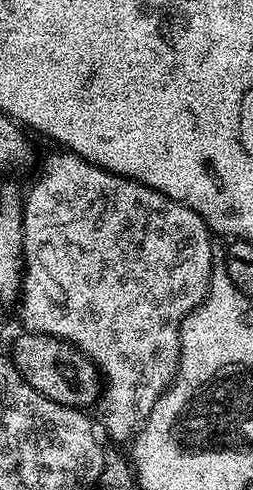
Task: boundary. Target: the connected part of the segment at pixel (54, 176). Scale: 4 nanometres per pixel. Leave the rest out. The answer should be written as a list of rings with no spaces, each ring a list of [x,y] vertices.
[[[56,151],[60,153],[52,153],[44,161],[44,166],[40,169],[40,174],[36,177],[36,182],[33,183],[29,189],[23,194],[24,198],[24,216],[27,218],[24,222],[24,283],[20,287],[18,294],[18,306],[20,305],[20,321],[24,324],[23,328],[30,333],[45,333],[51,337],[61,337],[63,341],[71,343],[75,349],[80,350],[90,358],[96,365],[97,369],[102,374],[102,400],[99,402],[98,410],[100,409],[100,421],[104,424],[104,429],[116,441],[124,441],[124,443],[131,442],[132,438],[136,436],[138,430],[144,426],[144,420],[148,418],[154,403],[164,393],[165,389],[172,384],[172,378],[176,376],[180,367],[180,324],[184,321],[184,316],[190,312],[191,309],[196,308],[204,302],[204,296],[208,294],[208,284],[212,278],[212,266],[214,258],[212,258],[212,240],[213,234],[210,232],[207,223],[202,219],[202,215],[198,215],[190,207],[186,207],[182,203],[178,203],[174,199],[170,199],[166,195],[162,195],[158,190],[151,189],[148,185],[142,184],[140,181],[135,181],[129,177],[123,177],[117,173],[106,171],[102,167],[98,167],[94,163],[90,163],[86,159],[79,157],[77,153],[70,153],[67,151]]]

